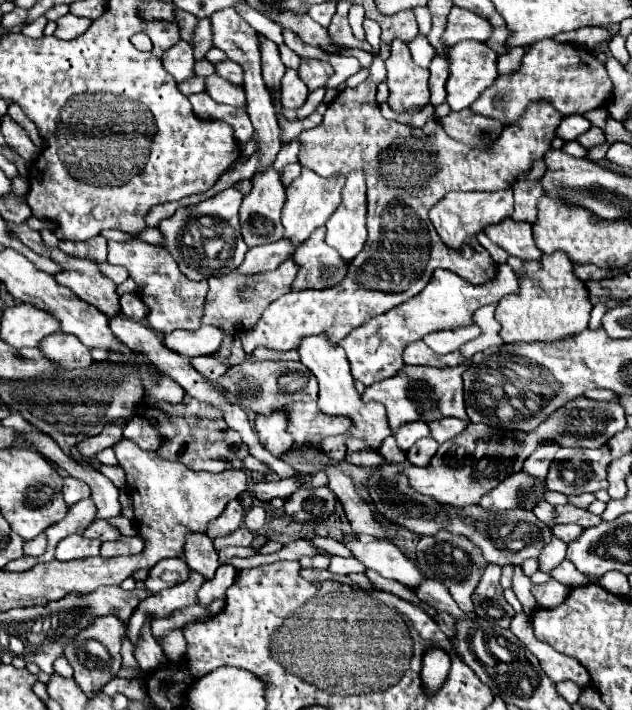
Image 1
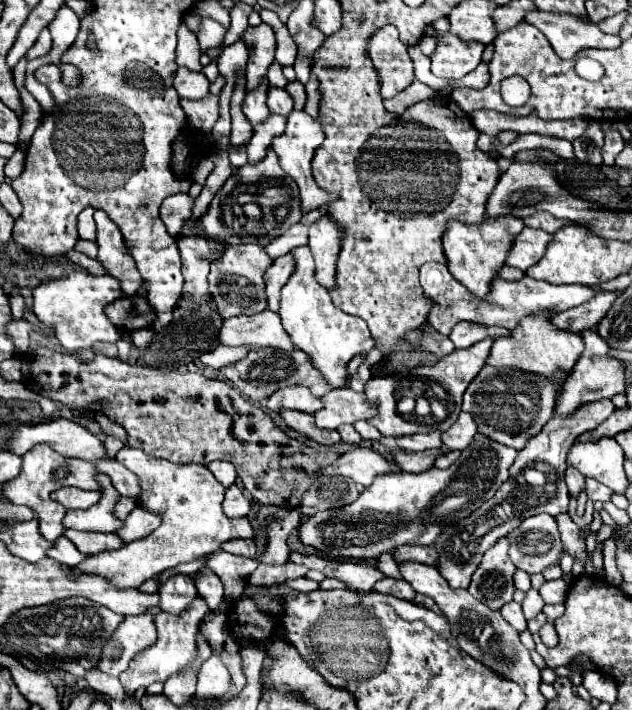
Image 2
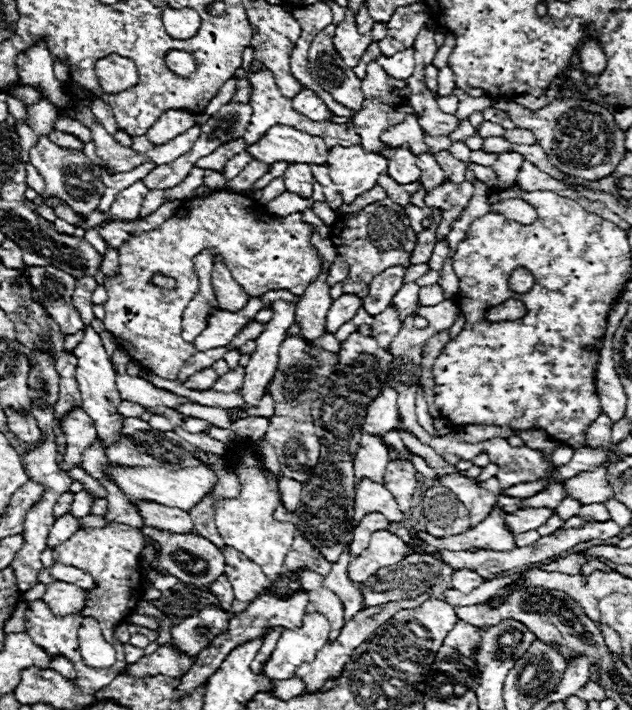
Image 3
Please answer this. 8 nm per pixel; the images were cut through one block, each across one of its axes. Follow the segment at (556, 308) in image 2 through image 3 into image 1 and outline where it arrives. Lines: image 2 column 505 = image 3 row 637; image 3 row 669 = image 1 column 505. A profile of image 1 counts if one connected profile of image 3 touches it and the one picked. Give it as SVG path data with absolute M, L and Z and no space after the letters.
M502 264L498 268L496 278L492 282L486 282L484 286L472 286L470 282L462 280L458 274L450 270L436 270L428 286L410 298L408 302L392 308L384 316L376 316L370 322L362 324L354 332L350 332L342 342L338 342L350 360L352 376L360 380L362 384L370 386L378 380L394 376L400 368L404 368L402 350L408 342L422 340L426 334L440 332L440 330L454 330L460 326L474 324L472 314L486 304L498 304L508 294L518 294L520 282L518 276L512 272L508 264Z

